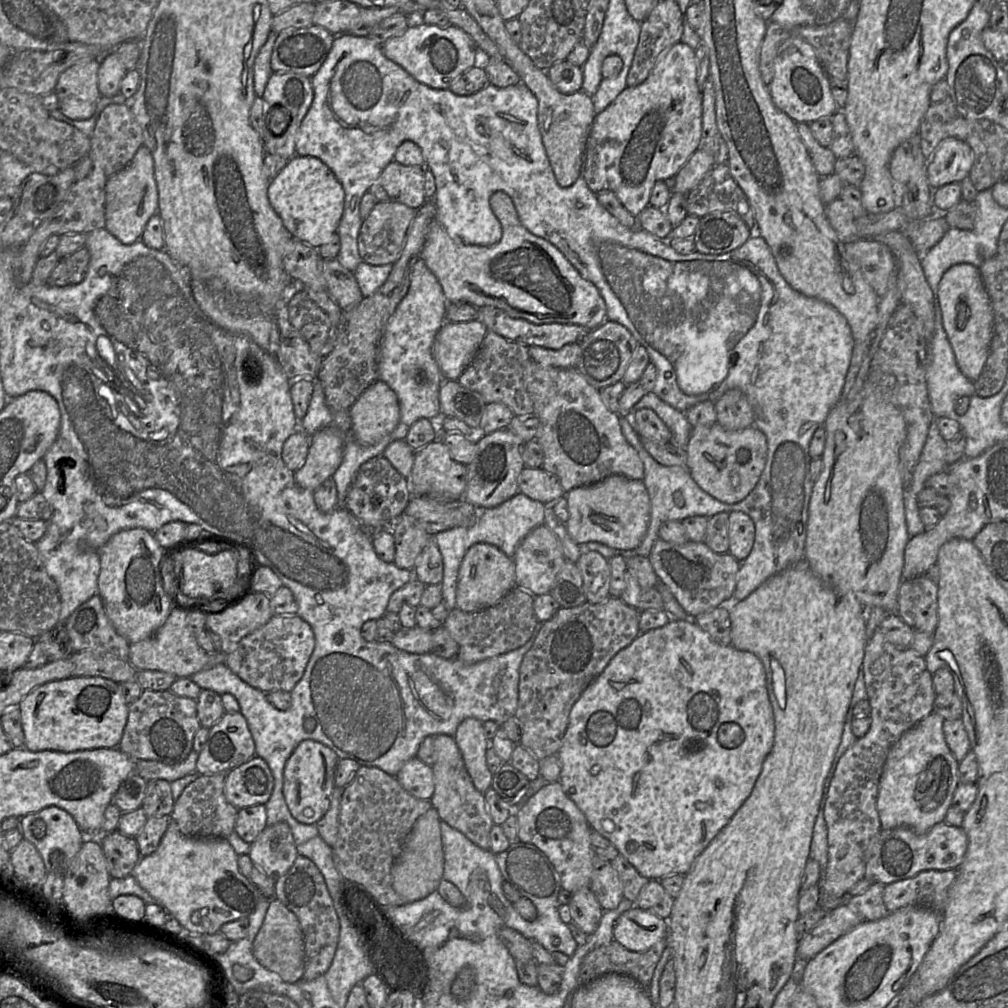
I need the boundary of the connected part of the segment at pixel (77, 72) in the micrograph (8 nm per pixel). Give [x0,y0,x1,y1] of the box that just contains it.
[54,59,102,120]

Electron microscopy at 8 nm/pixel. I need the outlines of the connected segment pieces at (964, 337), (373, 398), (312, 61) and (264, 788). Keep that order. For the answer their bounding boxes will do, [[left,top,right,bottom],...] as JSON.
[[938,263,994,380],[350,381,400,445],[271,26,335,78],[224,755,274,809]]

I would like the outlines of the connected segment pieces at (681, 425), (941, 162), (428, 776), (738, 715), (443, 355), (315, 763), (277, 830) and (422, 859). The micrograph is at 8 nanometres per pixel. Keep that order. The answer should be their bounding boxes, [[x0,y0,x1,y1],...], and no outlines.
[[631,392,691,448],[926,137,974,190],[396,757,435,800],[557,619,775,880],[432,320,487,380],[283,739,337,824],[249,822,298,880],[392,807,444,903]]

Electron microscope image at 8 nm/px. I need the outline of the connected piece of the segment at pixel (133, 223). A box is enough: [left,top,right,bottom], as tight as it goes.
[105,145,158,244]

